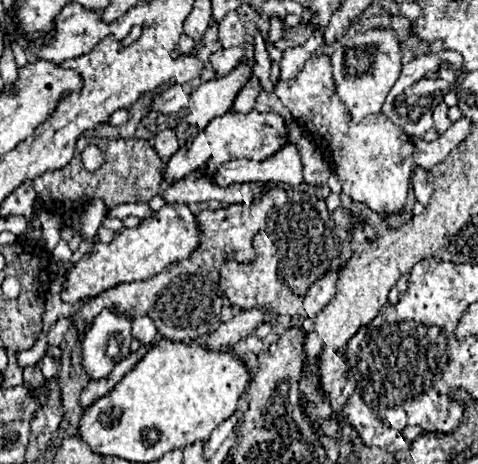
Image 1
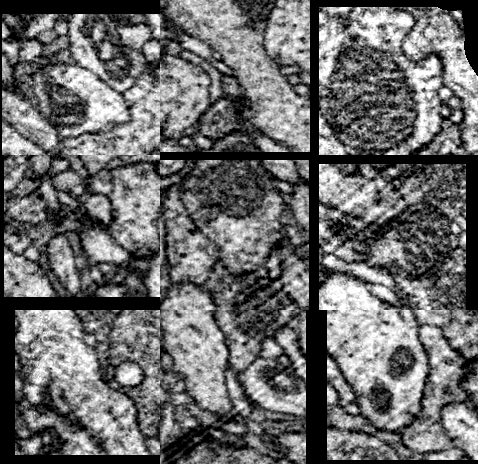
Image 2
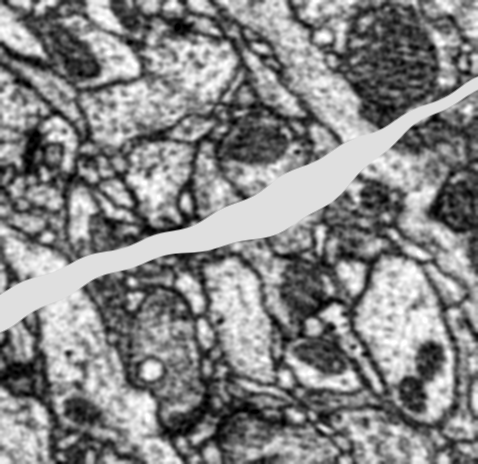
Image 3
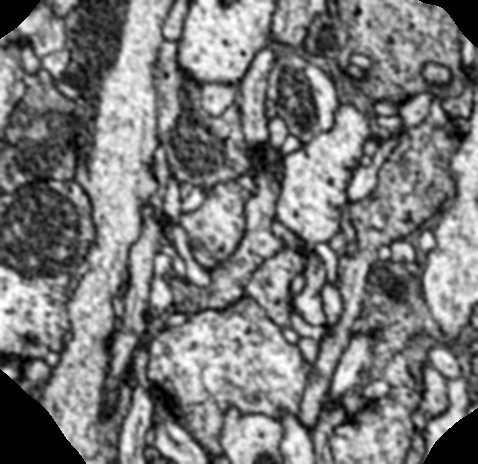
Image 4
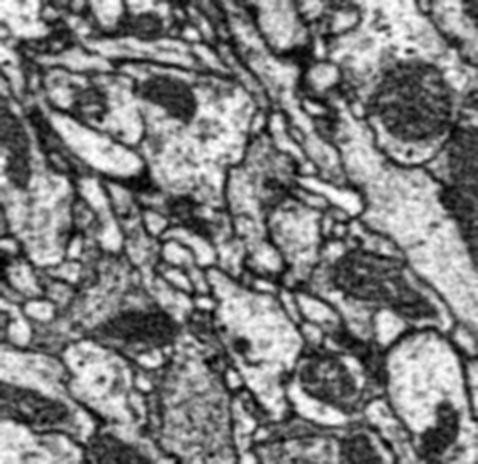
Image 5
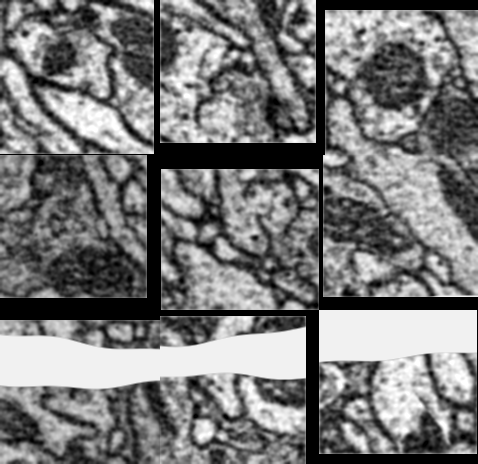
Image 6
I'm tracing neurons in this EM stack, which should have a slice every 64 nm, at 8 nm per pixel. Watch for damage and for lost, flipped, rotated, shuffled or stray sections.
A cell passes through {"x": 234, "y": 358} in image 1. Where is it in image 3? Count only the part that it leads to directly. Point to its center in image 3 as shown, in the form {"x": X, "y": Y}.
{"x": 400, "y": 318}

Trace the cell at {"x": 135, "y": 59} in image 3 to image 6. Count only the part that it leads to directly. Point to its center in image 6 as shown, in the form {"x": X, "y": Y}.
{"x": 76, "y": 60}

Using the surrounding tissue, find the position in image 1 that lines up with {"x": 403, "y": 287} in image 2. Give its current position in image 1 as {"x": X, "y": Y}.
{"x": 234, "y": 446}

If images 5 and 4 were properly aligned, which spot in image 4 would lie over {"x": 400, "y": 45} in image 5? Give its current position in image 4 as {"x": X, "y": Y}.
{"x": 9, "y": 281}

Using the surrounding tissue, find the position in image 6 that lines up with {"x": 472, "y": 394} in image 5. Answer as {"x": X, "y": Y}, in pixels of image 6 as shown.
{"x": 439, "y": 380}

